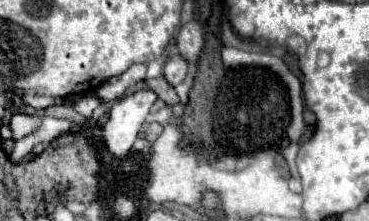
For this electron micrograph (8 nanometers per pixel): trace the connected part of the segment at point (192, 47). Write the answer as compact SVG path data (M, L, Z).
M196 19L184 23L178 31L178 43L176 45L180 49L180 55L184 55L186 61L198 61L202 45L204 45L202 25Z

